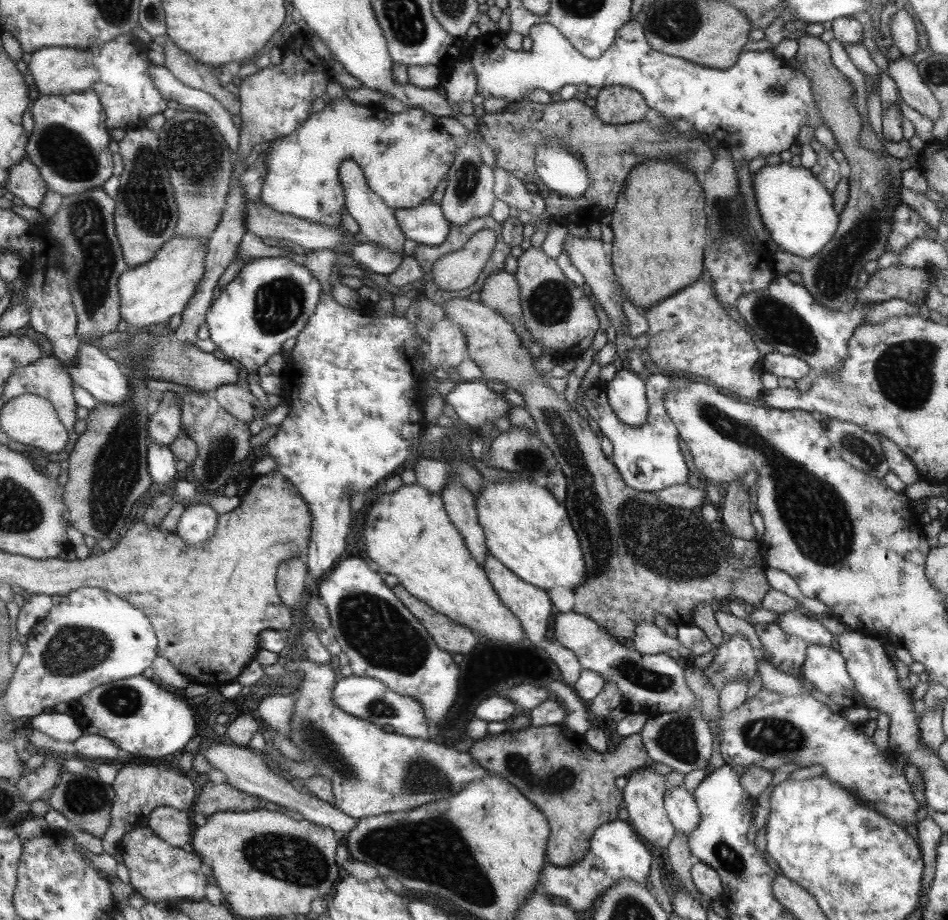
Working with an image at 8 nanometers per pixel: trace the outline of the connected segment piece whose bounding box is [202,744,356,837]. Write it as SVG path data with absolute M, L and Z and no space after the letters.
M211 744L209 748L205 748L205 750L202 751L202 755L211 765L211 768L219 770L219 772L225 776L224 782L231 788L236 788L249 796L263 798L267 802L276 804L282 809L301 813L301 816L305 820L317 826L330 828L343 837L355 826L356 818L343 814L343 812L327 803L327 801L317 799L317 797L311 793L299 790L296 785L287 781L281 773L273 773L257 755L253 755L253 753L249 751L247 746Z

